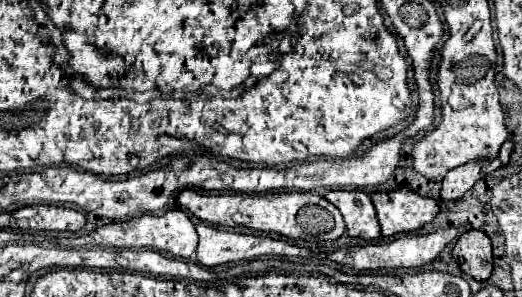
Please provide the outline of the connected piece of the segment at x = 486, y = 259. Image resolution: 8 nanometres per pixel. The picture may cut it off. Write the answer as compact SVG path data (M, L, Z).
M471 229L463 233L453 245L451 255L459 263L463 273L467 273L469 277L477 281L489 279L493 271L493 253L491 253L491 241L483 231Z

